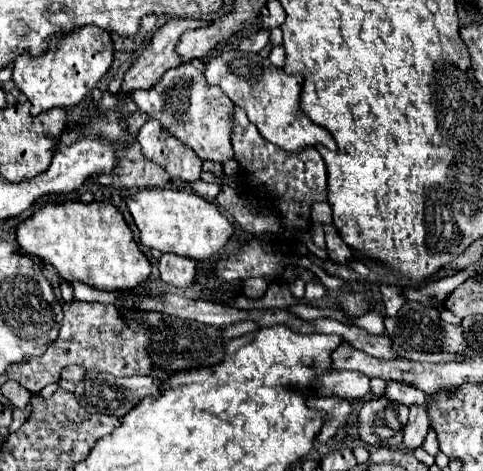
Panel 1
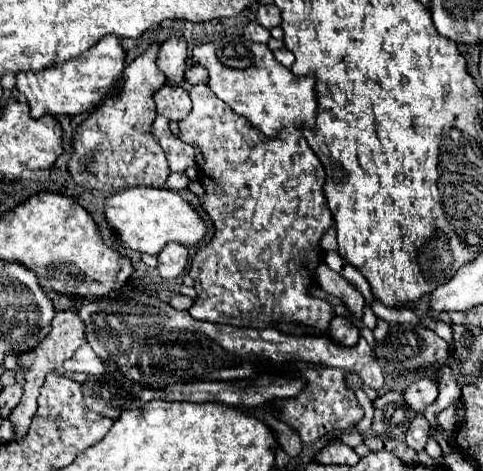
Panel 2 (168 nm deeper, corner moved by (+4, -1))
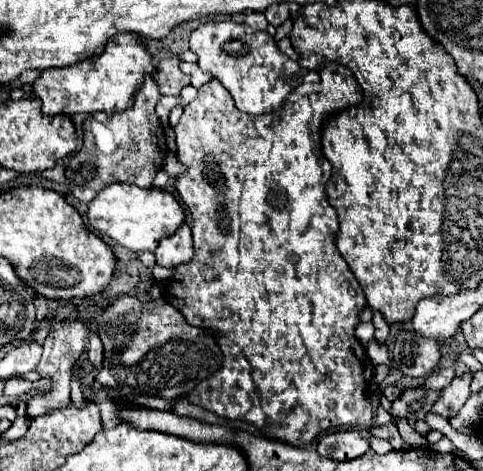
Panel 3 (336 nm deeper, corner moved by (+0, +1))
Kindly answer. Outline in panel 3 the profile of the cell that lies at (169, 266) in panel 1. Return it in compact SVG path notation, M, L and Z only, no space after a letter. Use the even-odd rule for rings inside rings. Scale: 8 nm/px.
M182 223L182 227L174 235L162 239L162 243L158 245L158 251L154 255L156 255L156 263L162 267L176 267L176 265L192 259L194 245L192 245L192 235L190 235L188 223Z

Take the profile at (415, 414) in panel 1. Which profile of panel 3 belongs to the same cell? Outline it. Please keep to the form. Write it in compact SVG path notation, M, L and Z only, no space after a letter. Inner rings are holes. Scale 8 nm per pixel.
M448 367L448 369L436 369L432 375L428 375L428 379L424 381L426 387L430 389L444 389L450 385L450 381L456 377L456 369Z

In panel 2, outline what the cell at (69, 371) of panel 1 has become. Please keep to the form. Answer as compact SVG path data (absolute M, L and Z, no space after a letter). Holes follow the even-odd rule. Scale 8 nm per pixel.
M82 345L72 359L64 361L64 369L66 371L80 371L80 373L88 373L88 375L102 375L104 373L104 365L102 361L96 357L96 353L92 351L90 345Z

